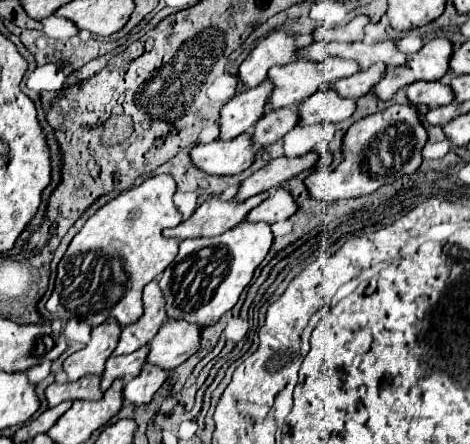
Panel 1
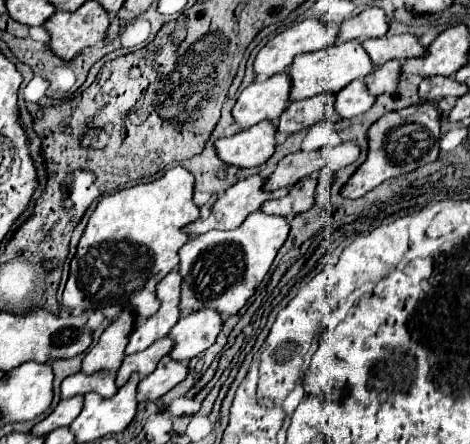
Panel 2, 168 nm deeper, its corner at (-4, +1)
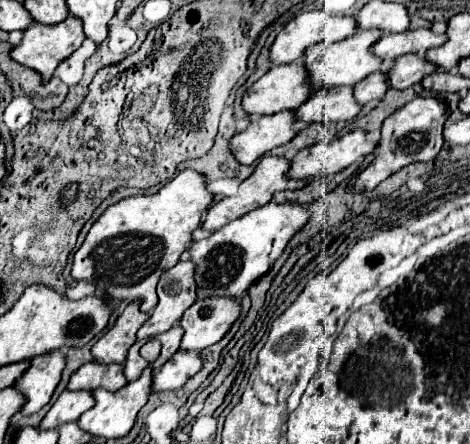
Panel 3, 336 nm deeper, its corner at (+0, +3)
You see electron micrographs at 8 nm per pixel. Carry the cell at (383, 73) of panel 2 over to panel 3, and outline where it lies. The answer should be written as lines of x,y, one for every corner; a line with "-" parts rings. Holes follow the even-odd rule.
404,54
398,56
386,72
386,82
392,88
410,88
422,82
422,78
432,74
434,70
436,66
432,66
422,54

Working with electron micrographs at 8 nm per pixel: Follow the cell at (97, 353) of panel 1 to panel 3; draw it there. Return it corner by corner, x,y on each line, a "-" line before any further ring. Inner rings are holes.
132,302
116,318
114,326
92,346
92,356
100,364
124,364
128,348
136,340
138,328
148,316
140,312
140,302

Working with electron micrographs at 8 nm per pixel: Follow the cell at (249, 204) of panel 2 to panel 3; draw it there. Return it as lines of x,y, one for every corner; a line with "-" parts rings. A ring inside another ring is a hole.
266,156
258,162
256,170
252,172
252,176
248,176
242,184
240,184
240,190
236,196
226,196
222,198
220,202
216,202
214,206
208,208
208,216
206,220
202,222
202,230
208,230
208,232
214,232
214,230
220,230
224,228
226,224
230,224
232,220
244,216
246,212
250,210
256,210
258,206
264,206
272,200
272,194
278,192
278,190
296,190
296,188
302,188
304,182
302,180
288,180
284,174
288,170
290,162
284,160
284,158
274,158
274,156

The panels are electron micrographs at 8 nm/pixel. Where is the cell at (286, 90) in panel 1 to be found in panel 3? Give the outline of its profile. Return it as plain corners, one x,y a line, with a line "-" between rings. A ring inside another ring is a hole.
360,30
348,40
340,40
336,44
316,44
306,48
304,52
304,68
308,70
308,84
312,90
316,88
332,88
332,86
352,86
358,80
366,78
368,74
380,70
382,60
376,60
376,56
370,54
370,44
380,38
378,30

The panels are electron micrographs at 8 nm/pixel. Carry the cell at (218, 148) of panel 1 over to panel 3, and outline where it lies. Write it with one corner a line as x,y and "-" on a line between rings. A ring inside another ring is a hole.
280,112
272,116
252,118
244,132
230,138
230,152
240,164
254,164
262,154
286,144
294,138
294,112

